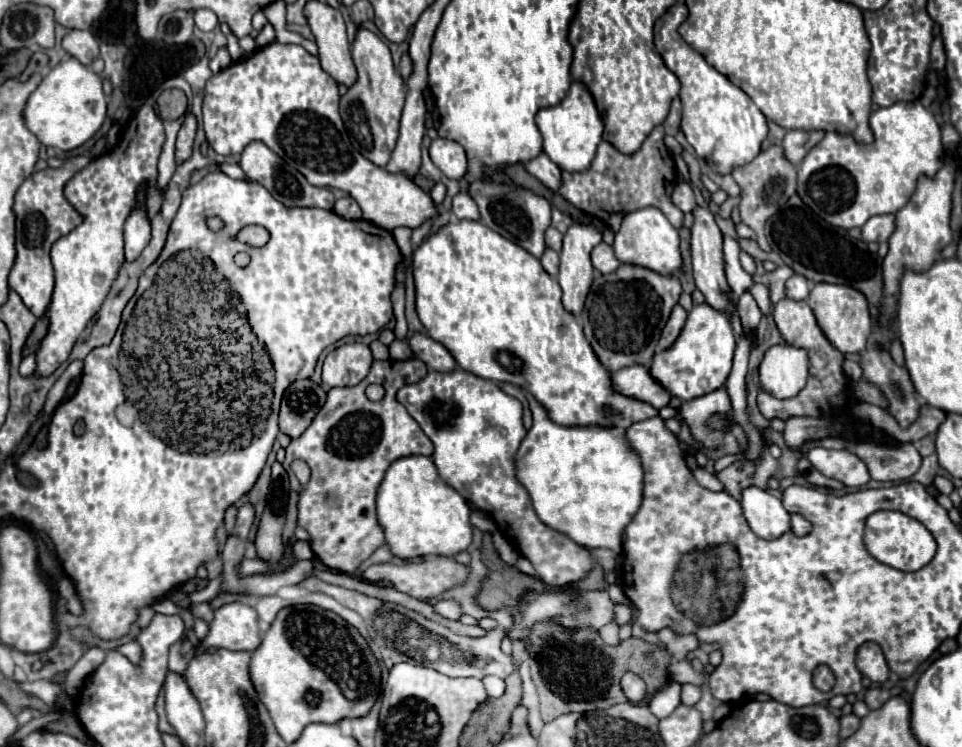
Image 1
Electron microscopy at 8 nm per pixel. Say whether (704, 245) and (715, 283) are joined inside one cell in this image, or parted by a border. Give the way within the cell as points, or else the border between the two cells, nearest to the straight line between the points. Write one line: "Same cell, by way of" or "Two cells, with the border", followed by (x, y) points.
Same cell, by way of (708, 265)

